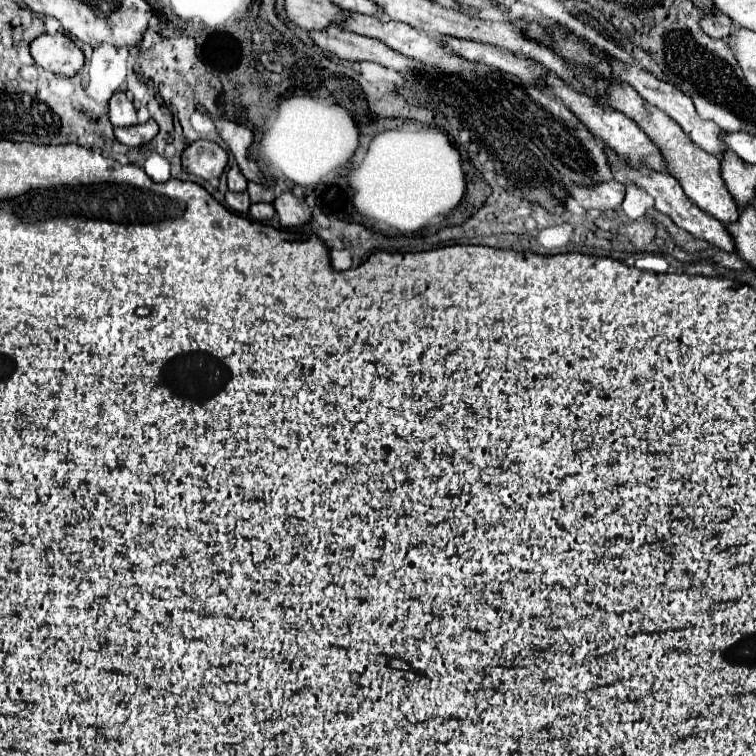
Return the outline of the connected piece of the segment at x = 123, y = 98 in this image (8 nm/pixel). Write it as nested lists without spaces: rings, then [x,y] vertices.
[[[123,91],[113,93],[113,97],[109,101],[109,121],[115,127],[137,125],[137,111],[135,111],[131,99]]]

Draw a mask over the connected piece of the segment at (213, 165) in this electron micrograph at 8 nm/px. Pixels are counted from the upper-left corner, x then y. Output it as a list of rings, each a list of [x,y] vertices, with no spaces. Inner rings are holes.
[[[193,141],[181,155],[181,167],[185,173],[209,181],[223,175],[227,153],[213,141]]]

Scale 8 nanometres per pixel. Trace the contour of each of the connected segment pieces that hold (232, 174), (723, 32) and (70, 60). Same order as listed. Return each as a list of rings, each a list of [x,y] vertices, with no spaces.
[[[233,165],[227,171],[227,185],[229,185],[229,191],[235,191],[235,193],[247,191],[247,179],[243,177],[243,173],[241,173],[241,169],[237,165]]]
[[[719,13],[715,17],[703,17],[701,19],[701,27],[703,31],[709,35],[709,37],[715,37],[715,39],[725,39],[733,33],[733,27],[735,23],[731,21],[731,17]]]
[[[65,33],[39,35],[29,47],[35,63],[51,73],[75,75],[83,67],[83,51]]]

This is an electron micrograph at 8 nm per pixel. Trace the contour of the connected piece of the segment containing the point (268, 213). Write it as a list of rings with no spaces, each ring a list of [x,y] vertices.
[[[255,203],[255,205],[251,205],[251,217],[255,221],[259,221],[259,223],[271,221],[273,215],[275,215],[275,209],[269,203]]]

